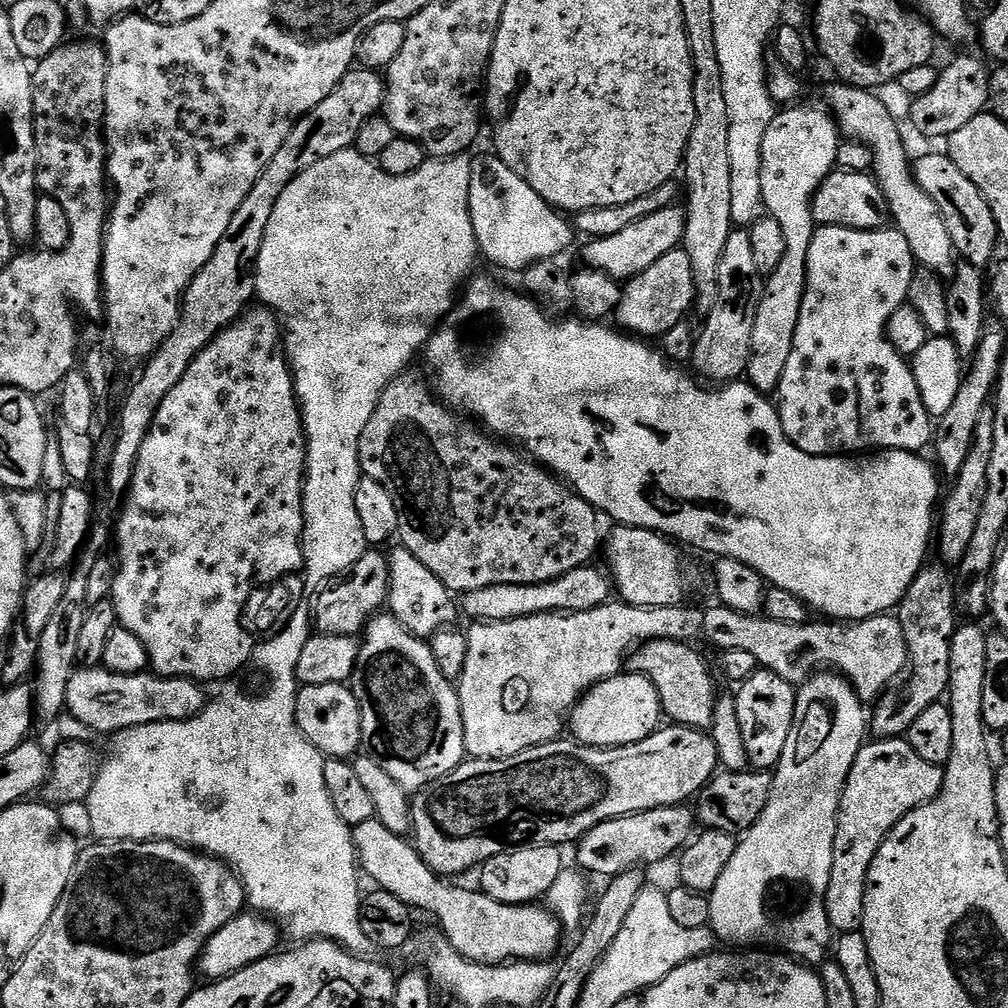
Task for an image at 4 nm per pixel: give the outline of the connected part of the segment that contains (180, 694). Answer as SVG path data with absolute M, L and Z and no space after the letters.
M77 667L70 678L67 711L71 719L85 729L115 734L127 728L147 724L182 722L199 716L206 708L206 699L199 683L173 676L157 676L151 671L134 674L114 674L107 668Z

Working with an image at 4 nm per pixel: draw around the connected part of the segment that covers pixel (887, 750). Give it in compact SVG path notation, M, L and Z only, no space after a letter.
M876 738L860 749L846 778L836 815L830 886L826 890L826 914L833 933L859 932L864 913L868 871L882 842L918 806L933 800L942 790L944 769L918 758L904 738Z

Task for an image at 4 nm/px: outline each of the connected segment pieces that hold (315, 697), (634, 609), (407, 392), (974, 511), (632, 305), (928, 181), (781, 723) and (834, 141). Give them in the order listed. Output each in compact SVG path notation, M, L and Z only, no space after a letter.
M347 683L303 685L296 693L296 721L300 733L328 758L352 758L362 748L362 714Z
M609 602L598 606L597 608L591 608L585 612L569 612L567 614L562 612L543 612L542 614L534 614L533 616L523 616L522 618L514 618L513 620L489 620L487 622L476 622L471 626L472 629L467 629L466 635L468 639L468 649L466 650L466 662L465 668L462 670L462 674L458 681L458 691L460 693L460 709L462 710L462 726L464 727L464 750L465 753L471 759L474 760L505 760L506 758L514 758L518 754L522 754L526 750L531 748L537 748L543 744L549 744L551 740L561 739L563 730L566 728L566 717L571 713L575 703L580 699L584 693L588 692L596 684L600 684L604 680L609 680L615 676L621 675L626 668L626 657L635 649L637 646L643 646L648 643L649 640L676 640L679 642L692 642L695 641L695 636L699 634L700 631L704 628L704 612L700 608L688 608L689 606L677 606L675 608L639 608L638 606L630 606L629 604L623 602Z
M411 374L402 375L394 382L390 382L390 386L386 386L374 414L370 414L370 422L366 422L366 430L362 430L360 471L367 479L382 482L382 486L386 486L386 490L392 492L394 506L398 506L399 543L406 550L410 550L410 554L414 554L414 558L418 558L418 562L422 562L422 566L426 566L426 570L430 570L430 574L434 574L434 578L438 578L438 582L442 582L442 586L446 586L453 594L467 594L476 590L486 590L492 586L546 584L551 580L557 580L560 576L570 574L572 570L591 565L592 555L595 552L597 555L601 551L601 517L596 509L591 508L563 480L553 476L551 472L529 459L527 455L519 456L512 448L515 447L493 438L475 423L464 418L457 418L437 399L429 385L427 388L418 377L411 376Z
M985 410L978 418L978 426L974 434L972 449L968 452L966 462L962 462L962 470L954 478L952 489L947 489L938 512L938 535L934 540L934 548L940 551L939 563L944 566L960 565L966 558L966 550L970 550L970 538L974 538L974 530L978 527L978 514L982 514L982 506L986 502L986 470L990 466L990 454L994 450L994 426L992 413Z
M683 247L670 254L662 254L650 270L642 270L642 274L633 276L623 285L620 293L620 305L614 313L614 320L625 333L635 334L640 338L659 338L670 326L678 326L684 316L693 307L696 298L694 286L694 270L690 270L690 258Z
M943 151L932 152L924 156L914 164L916 181L930 198L934 198L934 206L938 206L938 214L942 214L942 222L946 222L946 230L950 230L950 242L952 247L967 263L981 270L987 269L992 255L996 252L996 244L1001 243L1000 231L996 225L994 214L982 198L978 186L954 166L954 162Z
M767 670L756 671L748 680L735 689L736 713L738 726L742 726L742 742L746 742L746 754L749 765L756 770L775 769L782 758L782 750L786 750L786 738L790 738L790 730L794 722L797 689L786 678L778 678L778 674Z
M800 102L777 111L776 117L770 122L770 130L766 130L766 138L762 138L762 208L767 215L775 218L778 226L782 226L782 234L786 237L786 254L778 270L774 270L771 276L767 277L764 297L758 302L758 314L754 318L752 353L746 373L747 383L765 394L775 393L779 389L782 370L786 370L790 350L794 350L794 330L798 330L798 314L802 314L802 298L806 290L808 251L818 227L812 216L812 198L824 179L836 168L836 155L842 143L840 130L827 103L804 103Z

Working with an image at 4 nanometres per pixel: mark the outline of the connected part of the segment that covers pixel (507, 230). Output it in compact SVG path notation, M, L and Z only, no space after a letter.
M495 154L489 156L476 156L472 161L470 174L470 218L474 222L476 246L481 257L484 256L492 264L505 268L508 272L523 273L524 269L534 266L543 260L556 260L572 244L573 229L563 215L551 204L545 202L530 186L530 182L523 180L502 158Z

